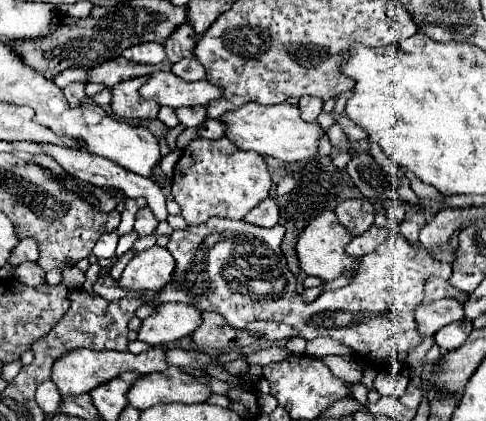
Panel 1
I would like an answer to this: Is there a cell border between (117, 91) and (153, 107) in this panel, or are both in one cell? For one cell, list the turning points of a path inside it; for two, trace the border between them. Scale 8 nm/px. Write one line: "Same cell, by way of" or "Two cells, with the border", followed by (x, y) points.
Same cell, by way of (127, 103), (146, 107)

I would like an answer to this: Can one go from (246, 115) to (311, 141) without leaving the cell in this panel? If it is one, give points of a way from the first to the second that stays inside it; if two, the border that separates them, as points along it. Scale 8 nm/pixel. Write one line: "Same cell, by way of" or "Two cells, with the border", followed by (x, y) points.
Same cell, by way of (290, 141)

